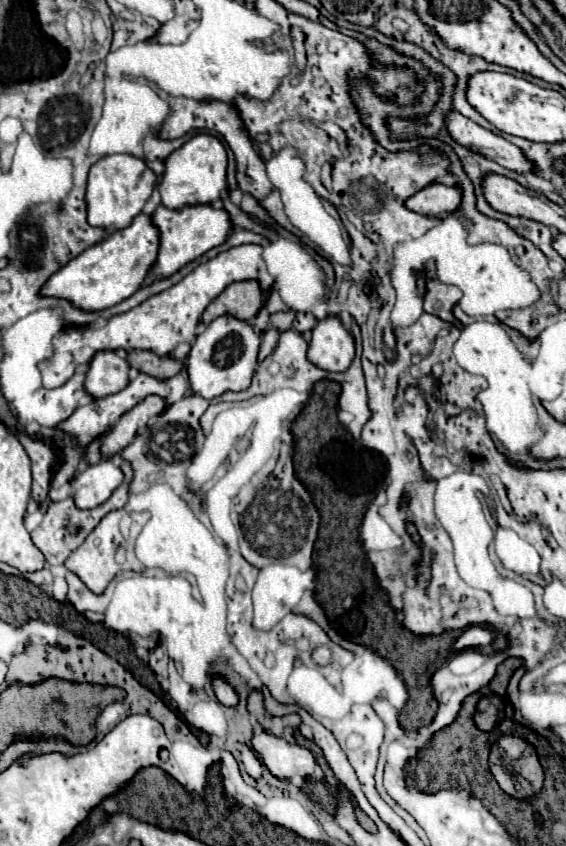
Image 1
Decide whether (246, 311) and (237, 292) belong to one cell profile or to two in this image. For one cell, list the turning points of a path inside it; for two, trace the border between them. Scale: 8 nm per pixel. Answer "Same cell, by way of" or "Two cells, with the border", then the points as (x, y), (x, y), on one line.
Same cell, by way of (245, 301)

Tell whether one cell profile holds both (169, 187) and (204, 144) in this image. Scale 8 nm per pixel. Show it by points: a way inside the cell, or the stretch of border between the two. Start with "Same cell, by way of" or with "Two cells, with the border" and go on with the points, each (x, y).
Same cell, by way of (177, 173), (199, 143)

